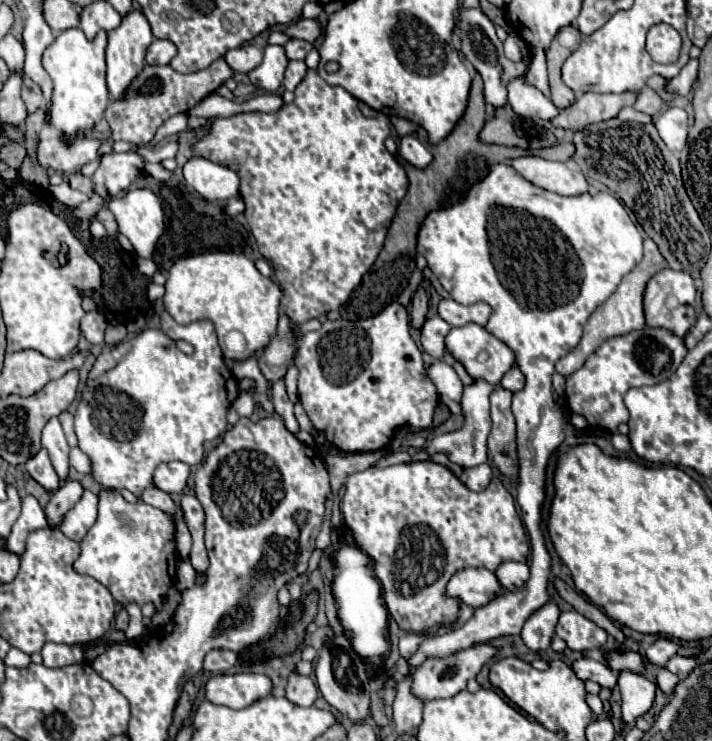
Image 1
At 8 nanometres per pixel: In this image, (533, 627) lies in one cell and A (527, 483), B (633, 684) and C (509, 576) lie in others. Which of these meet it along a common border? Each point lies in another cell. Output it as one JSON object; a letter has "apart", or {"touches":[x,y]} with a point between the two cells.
{"A":{"touches":[531,614]},"B":"apart","C":"apart"}

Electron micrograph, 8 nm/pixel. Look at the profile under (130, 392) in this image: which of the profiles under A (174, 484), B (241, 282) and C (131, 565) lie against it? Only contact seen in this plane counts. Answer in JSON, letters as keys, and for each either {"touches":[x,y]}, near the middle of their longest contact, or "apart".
{"A":{"touches":[170,461]},"B":{"touches":[196,321]},"C":{"touches":[110,489]}}

